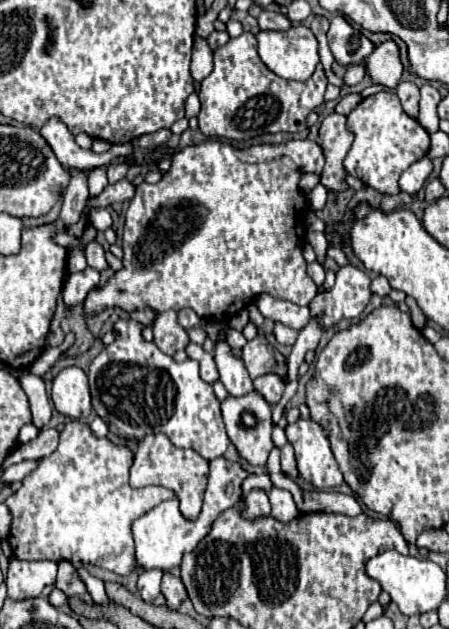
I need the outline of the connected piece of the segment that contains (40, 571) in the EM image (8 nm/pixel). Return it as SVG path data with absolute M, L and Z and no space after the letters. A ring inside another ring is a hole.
M12 560L6 576L8 598L10 600L26 600L36 598L48 584L56 584L58 562L40 560L40 562L22 562Z

